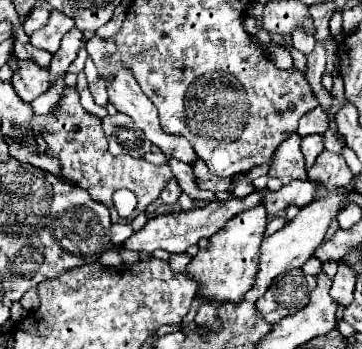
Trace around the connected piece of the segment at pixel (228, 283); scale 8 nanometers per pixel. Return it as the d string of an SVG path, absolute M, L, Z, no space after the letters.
M261 207L249 209L233 217L225 229L215 233L209 239L209 245L201 249L191 263L187 265L187 277L197 281L197 297L201 303L223 305L223 303L239 303L247 289L251 289L251 281L255 281L257 261L259 261L259 245L263 241L267 225L267 213Z

